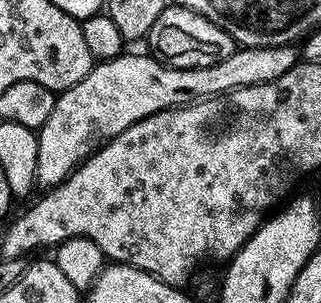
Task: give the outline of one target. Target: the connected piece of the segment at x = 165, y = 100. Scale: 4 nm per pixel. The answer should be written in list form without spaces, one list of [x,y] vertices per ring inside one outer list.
[[[293,46],[243,48],[237,50],[226,62],[202,69],[174,69],[164,65],[155,56],[131,53],[99,62],[84,81],[57,96],[53,114],[38,130],[39,188],[44,191],[59,189],[80,168],[83,161],[92,155],[93,146],[124,134],[146,118],[166,110],[184,108],[209,97],[223,96],[246,86],[277,81],[299,64],[300,57],[296,51]]]

